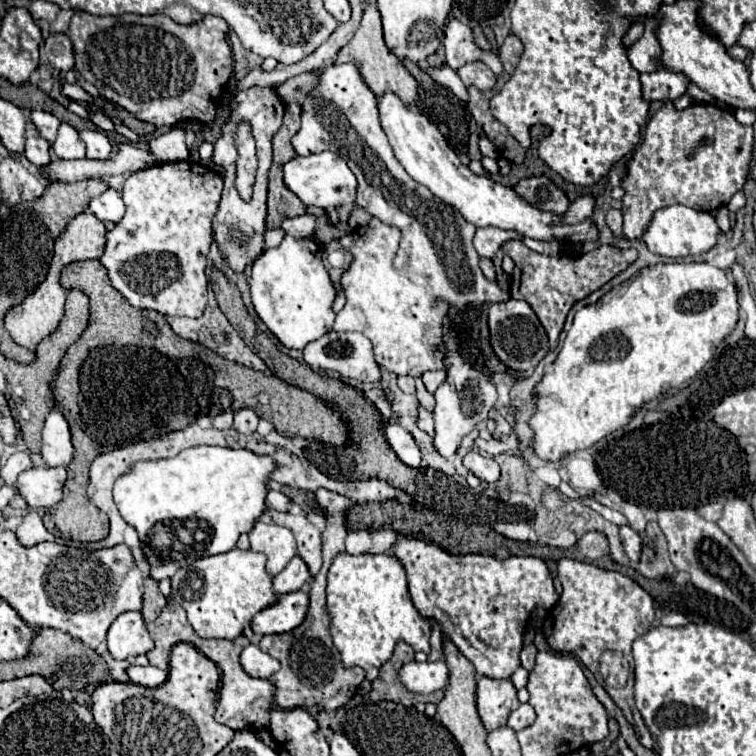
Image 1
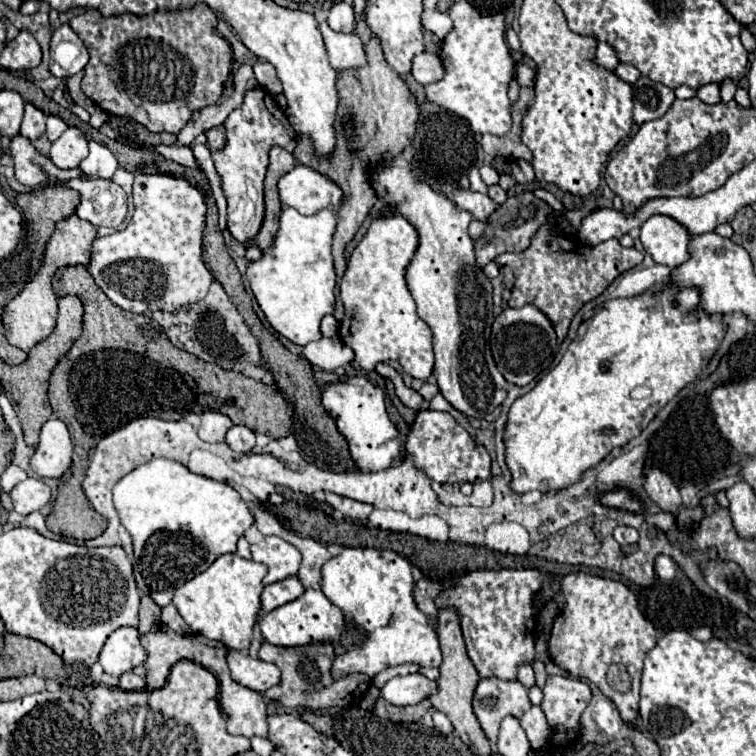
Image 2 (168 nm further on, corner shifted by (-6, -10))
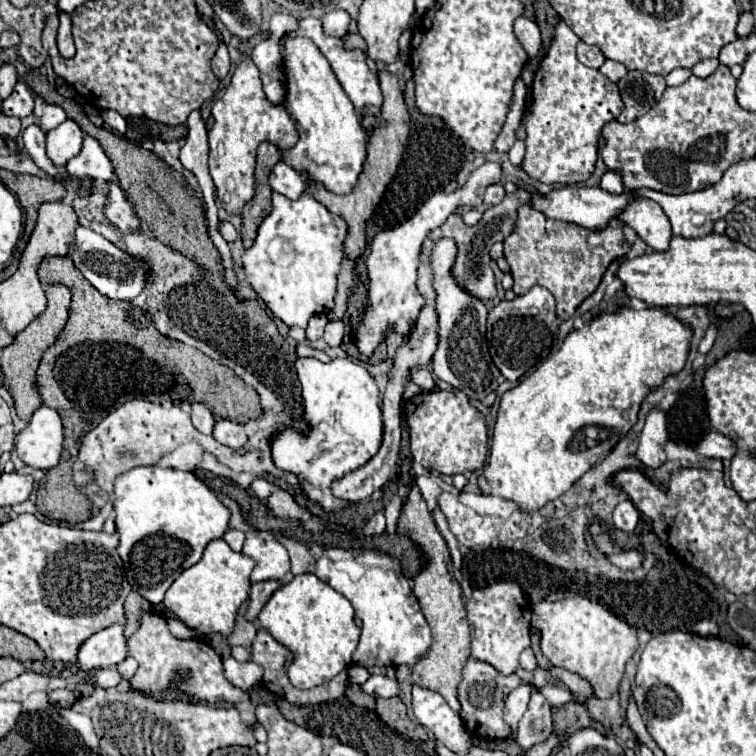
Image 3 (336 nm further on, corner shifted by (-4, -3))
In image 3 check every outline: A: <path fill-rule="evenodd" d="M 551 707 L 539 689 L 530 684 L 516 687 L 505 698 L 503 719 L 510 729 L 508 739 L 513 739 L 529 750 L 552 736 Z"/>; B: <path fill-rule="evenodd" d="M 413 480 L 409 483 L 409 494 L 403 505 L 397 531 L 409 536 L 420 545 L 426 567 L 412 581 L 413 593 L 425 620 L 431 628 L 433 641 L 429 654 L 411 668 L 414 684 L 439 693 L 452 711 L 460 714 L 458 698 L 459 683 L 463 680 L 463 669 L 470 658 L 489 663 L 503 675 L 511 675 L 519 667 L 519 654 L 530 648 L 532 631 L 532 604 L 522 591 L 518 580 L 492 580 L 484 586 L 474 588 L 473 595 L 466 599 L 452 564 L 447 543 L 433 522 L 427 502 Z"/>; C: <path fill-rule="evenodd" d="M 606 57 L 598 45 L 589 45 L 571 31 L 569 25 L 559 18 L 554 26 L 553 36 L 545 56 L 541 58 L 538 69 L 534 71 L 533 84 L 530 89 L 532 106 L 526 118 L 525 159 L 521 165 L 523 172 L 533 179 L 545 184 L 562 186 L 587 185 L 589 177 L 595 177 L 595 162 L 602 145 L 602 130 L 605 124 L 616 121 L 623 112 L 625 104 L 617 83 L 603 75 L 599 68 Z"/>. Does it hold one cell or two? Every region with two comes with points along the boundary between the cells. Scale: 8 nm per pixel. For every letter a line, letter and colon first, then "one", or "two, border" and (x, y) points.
A: two, border (533, 688), (527, 707), (518, 721), (515, 740)
B: two, border (465, 598), (463, 603), (465, 618), (469, 628), (469, 648), (472, 657)
C: two, border (579, 40), (575, 47), (576, 58), (586, 66), (598, 69)

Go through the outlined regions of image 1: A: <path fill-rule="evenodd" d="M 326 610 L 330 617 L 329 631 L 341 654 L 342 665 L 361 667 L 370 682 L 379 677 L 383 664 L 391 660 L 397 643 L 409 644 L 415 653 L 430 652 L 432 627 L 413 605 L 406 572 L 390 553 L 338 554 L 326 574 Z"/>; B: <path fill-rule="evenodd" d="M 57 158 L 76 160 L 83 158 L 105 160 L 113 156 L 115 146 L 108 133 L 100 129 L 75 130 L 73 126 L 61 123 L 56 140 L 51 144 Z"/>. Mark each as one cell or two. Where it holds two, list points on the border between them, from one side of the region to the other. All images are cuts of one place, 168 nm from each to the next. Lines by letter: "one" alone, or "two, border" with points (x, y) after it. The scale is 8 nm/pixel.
A: one
B: two, border (79, 131), (78, 135), (85, 144), (86, 156)

